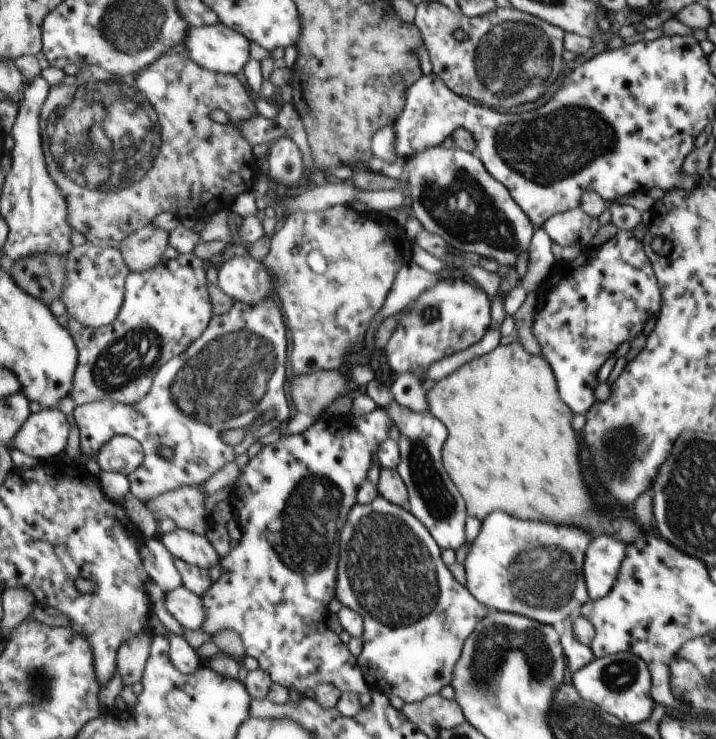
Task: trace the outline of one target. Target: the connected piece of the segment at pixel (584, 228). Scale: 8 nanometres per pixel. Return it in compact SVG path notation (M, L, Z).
M577 207L555 214L541 227L552 242L559 246L587 249L599 226L596 218L587 216Z

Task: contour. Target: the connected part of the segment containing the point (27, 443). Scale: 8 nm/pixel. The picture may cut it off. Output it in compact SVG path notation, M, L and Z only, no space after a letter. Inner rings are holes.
M41 406L41 411L33 413L21 427L19 434L12 440L11 447L36 459L57 458L68 448L69 434L71 434L71 424L67 420L67 415L61 410Z

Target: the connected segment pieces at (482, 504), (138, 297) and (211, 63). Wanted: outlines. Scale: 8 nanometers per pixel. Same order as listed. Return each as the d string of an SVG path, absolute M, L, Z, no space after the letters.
M516 341L505 346L497 347L488 354L478 358L473 358L469 363L461 366L456 372L453 372L447 378L438 380L435 386L426 391L428 400L428 410L435 418L438 418L448 430L448 438L445 445L440 450L444 469L448 472L453 484L457 486L460 494L465 498L465 504L468 506L469 516L477 518L480 522L488 516L489 513L501 511L505 514L512 515L524 521L539 520L539 522L549 522L549 524L561 524L561 526L575 526L577 529L590 531L594 535L607 535L617 539L625 545L631 544L640 536L637 526L633 524L631 518L607 518L603 516L601 508L591 500L591 494L581 478L581 466L579 466L579 438L573 430L571 419L573 418L572 410L560 398L557 382L553 370L550 369L549 363L541 355L531 355L521 347Z
M181 253L178 257L174 259L164 259L156 266L155 269L148 270L147 273L136 273L130 271L127 278L126 284L126 297L124 302L124 308L121 309L120 316L117 317L115 322L111 325L105 325L99 328L84 326L82 322L79 322L76 318L68 316L67 328L72 332L73 338L76 340L78 349L80 350L80 366L76 370L76 382L74 383L74 389L70 393L70 397L75 402L76 406L87 405L88 403L105 401L110 399L111 401L117 401L118 403L123 403L124 405L137 405L144 400L145 397L152 390L152 386L155 380L155 374L159 372L161 366L165 366L165 362L173 360L175 356L183 354L197 338L201 338L205 330L208 329L209 323L212 321L214 314L214 306L212 303L212 294L209 290L209 285L207 281L207 267L209 261L205 261L198 258L193 253Z
M219 21L214 25L189 27L183 42L188 57L203 68L223 74L239 74L252 56L252 42L237 30Z

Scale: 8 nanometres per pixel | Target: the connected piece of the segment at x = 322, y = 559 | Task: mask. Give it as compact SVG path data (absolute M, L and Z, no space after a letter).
M377 407L364 415L349 416L349 422L337 424L339 428L331 428L329 422L321 419L301 434L294 435L284 429L277 441L263 446L249 460L241 469L239 480L231 486L231 505L238 513L241 539L229 556L221 558L220 577L203 596L208 616L201 631L211 636L225 629L239 632L246 655L258 661L259 668L271 675L273 683L295 687L302 694L329 683L335 683L343 693L361 694L370 690L356 656L329 628L327 620L329 604L337 597L340 538L348 522L349 509L357 502L367 476L369 452L373 454L380 448L393 425L388 412Z

